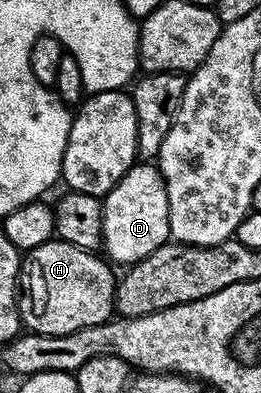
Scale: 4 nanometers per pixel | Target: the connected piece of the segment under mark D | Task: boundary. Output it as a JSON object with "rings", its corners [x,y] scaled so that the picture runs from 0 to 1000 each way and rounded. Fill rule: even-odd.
{"rings":[[[513,417],[467,448],[460,466],[444,466],[444,476],[429,476],[429,486],[406,494],[391,511],[391,623],[398,636],[406,634],[402,651],[425,667],[456,664],[467,679],[494,679],[552,662],[567,649],[582,649],[582,639],[598,639],[598,628],[640,621],[655,611],[648,534],[644,486],[602,417]]]}

